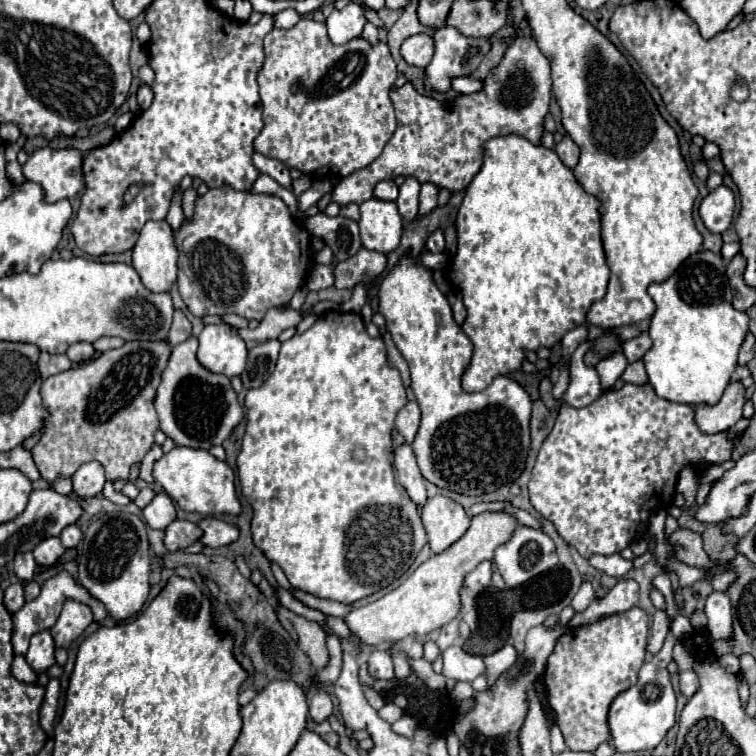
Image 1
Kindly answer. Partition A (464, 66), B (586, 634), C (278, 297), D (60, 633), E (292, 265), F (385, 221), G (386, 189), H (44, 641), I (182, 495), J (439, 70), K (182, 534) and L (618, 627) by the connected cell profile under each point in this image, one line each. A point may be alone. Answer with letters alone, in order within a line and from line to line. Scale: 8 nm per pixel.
A J
B L
C E
D
F
G
H
I
K

